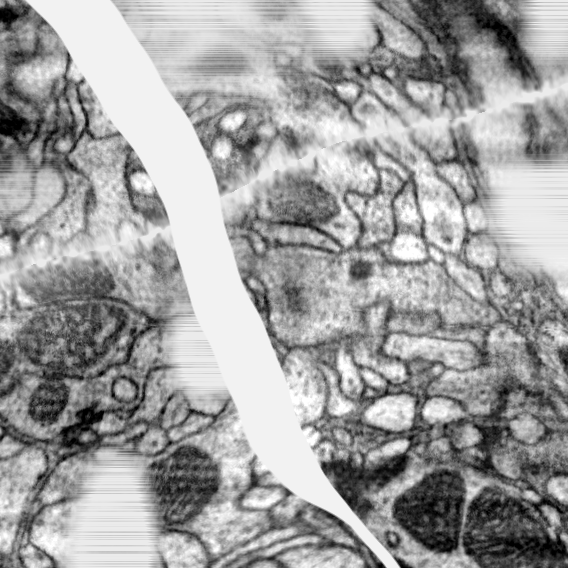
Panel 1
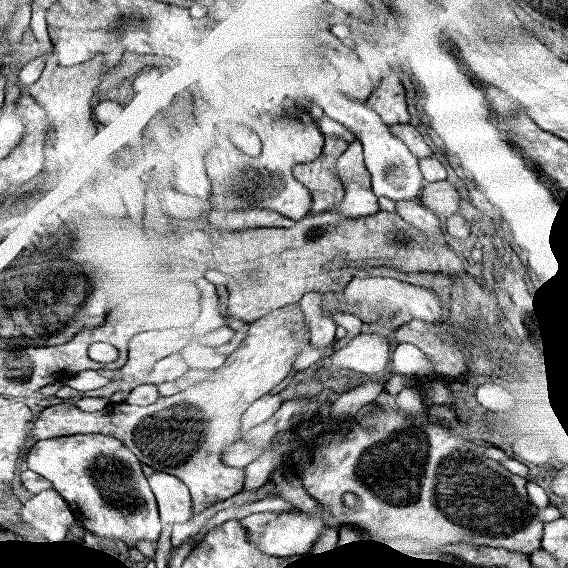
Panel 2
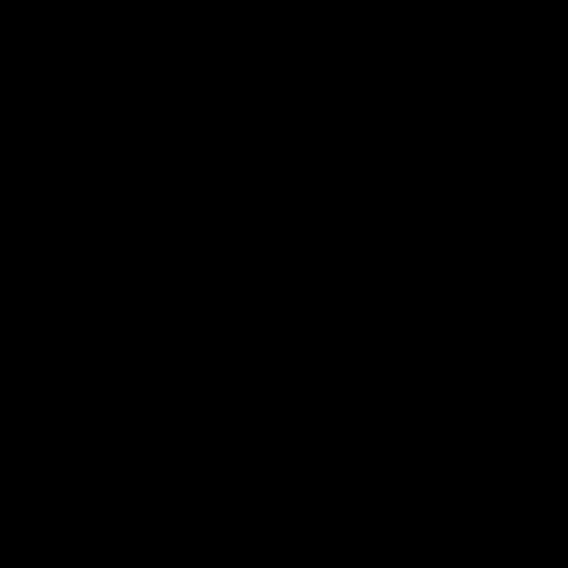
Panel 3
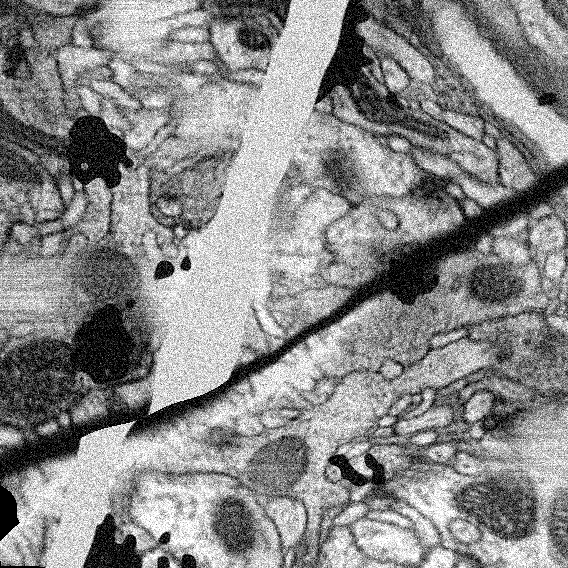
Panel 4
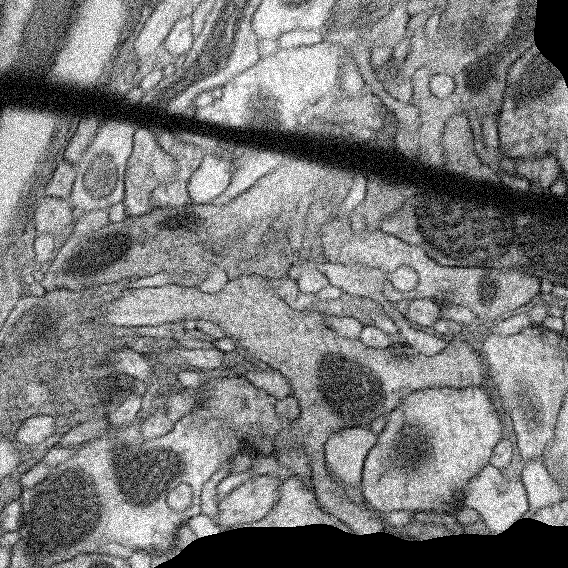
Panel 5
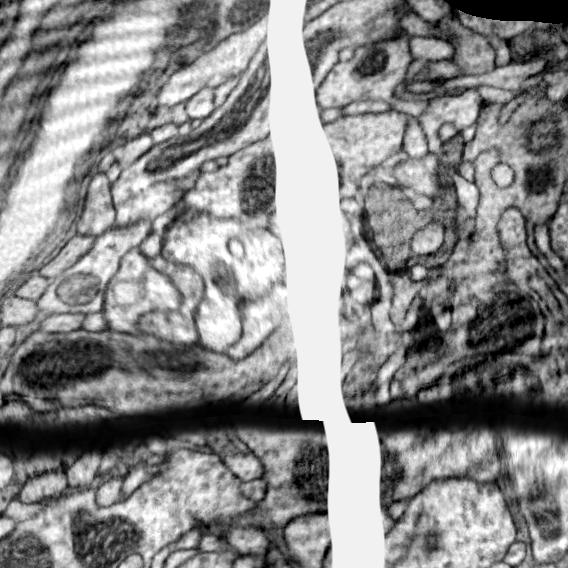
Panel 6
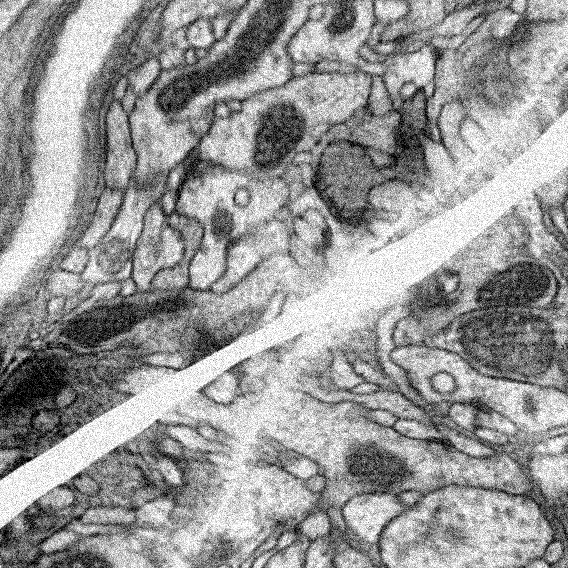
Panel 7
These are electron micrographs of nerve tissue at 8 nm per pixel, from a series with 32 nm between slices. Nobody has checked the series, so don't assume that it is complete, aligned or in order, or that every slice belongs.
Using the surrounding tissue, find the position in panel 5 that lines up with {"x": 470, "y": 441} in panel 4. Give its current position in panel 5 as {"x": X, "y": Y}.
{"x": 149, "y": 396}

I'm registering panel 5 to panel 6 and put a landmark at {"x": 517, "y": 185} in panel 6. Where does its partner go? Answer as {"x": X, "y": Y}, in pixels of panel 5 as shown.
{"x": 458, "y": 90}

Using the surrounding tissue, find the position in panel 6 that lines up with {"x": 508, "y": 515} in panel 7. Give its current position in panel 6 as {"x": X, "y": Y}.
{"x": 473, "y": 511}

